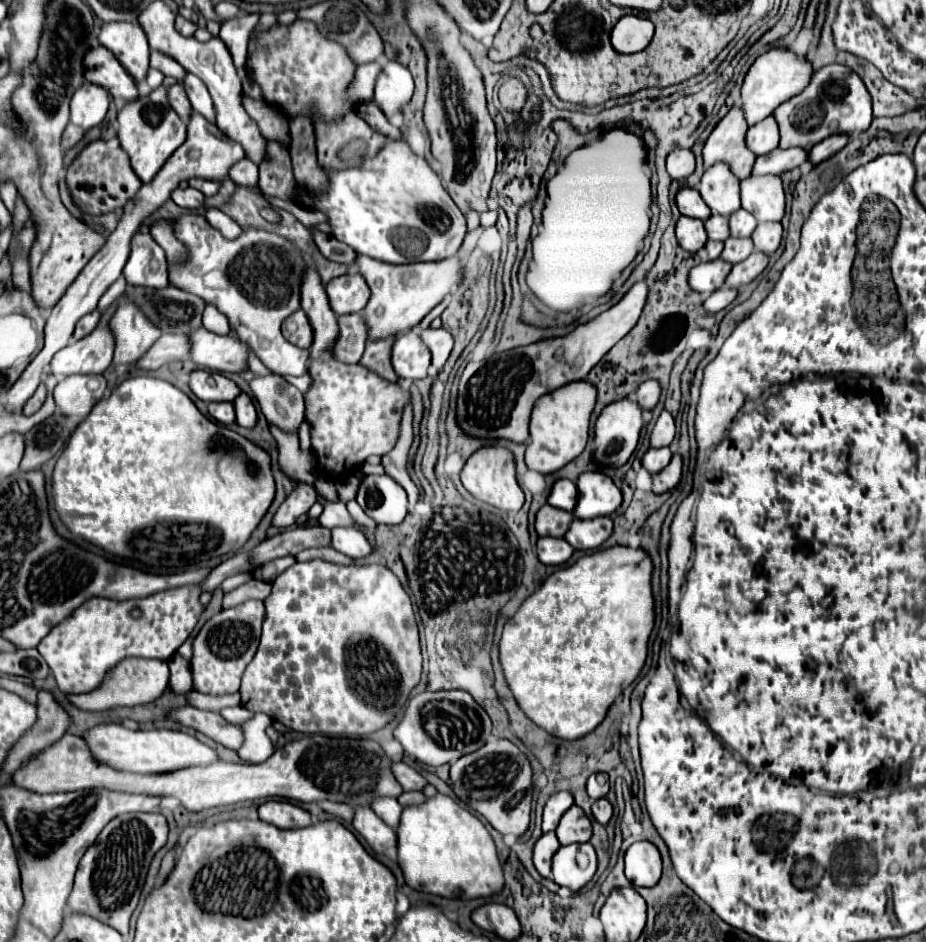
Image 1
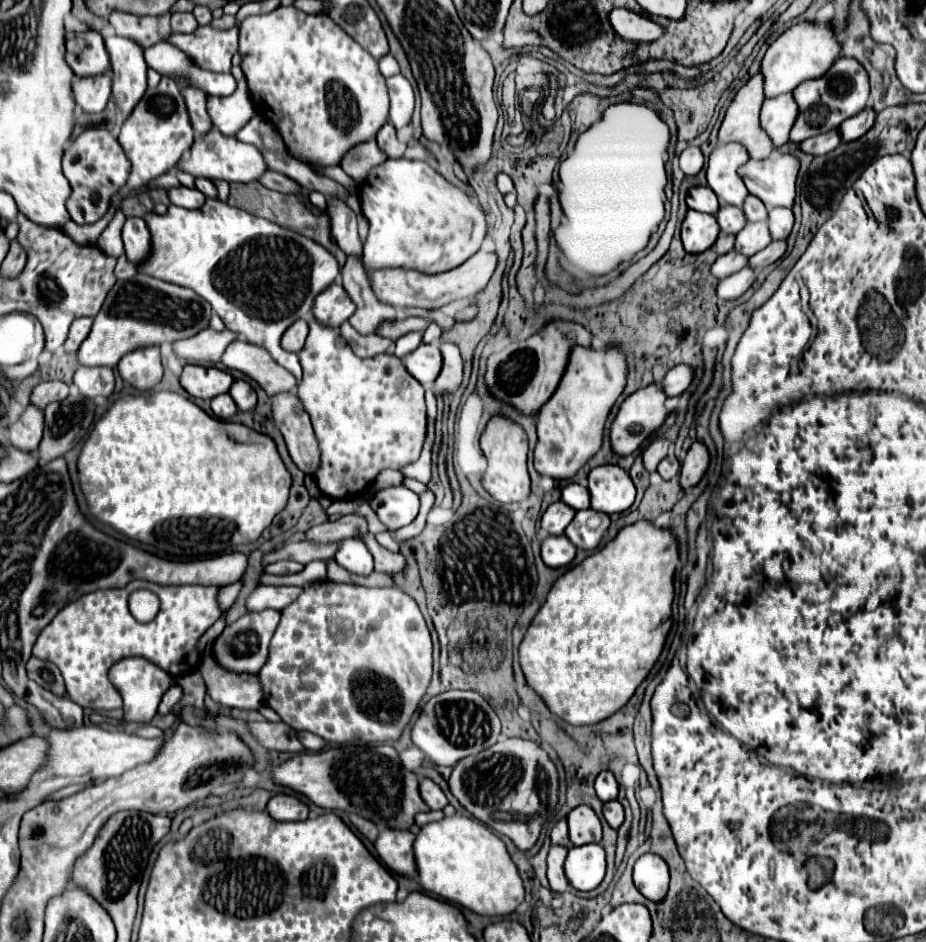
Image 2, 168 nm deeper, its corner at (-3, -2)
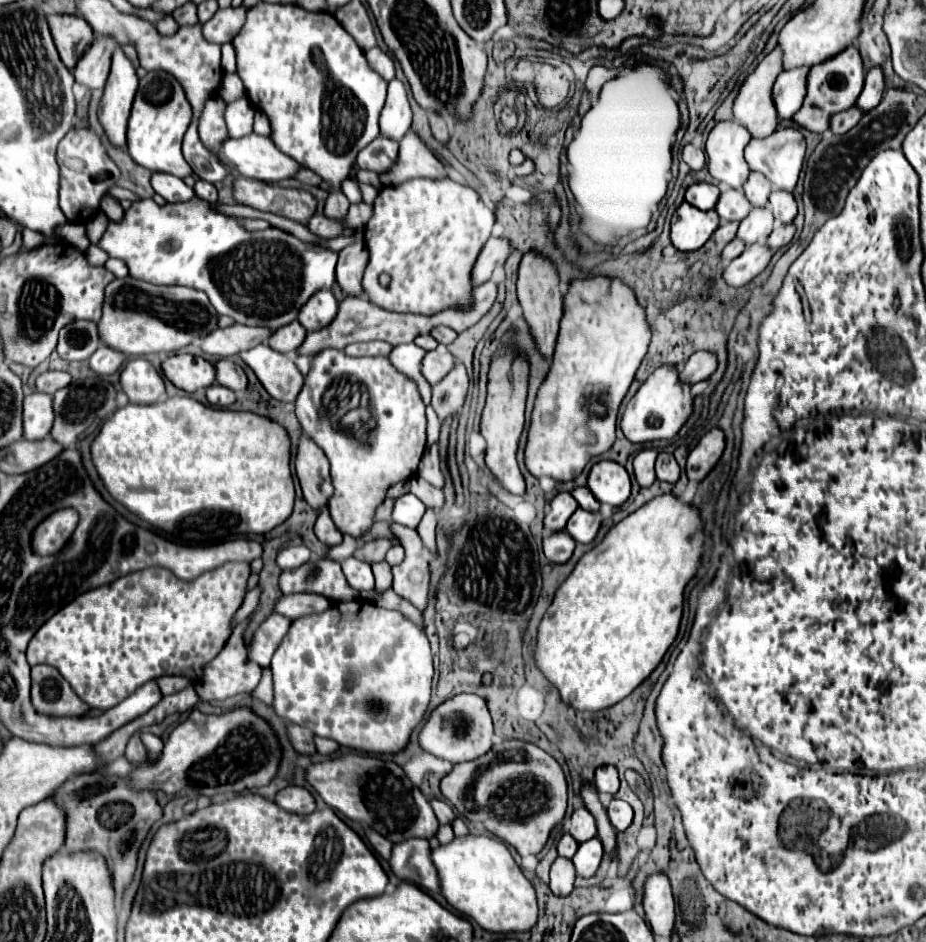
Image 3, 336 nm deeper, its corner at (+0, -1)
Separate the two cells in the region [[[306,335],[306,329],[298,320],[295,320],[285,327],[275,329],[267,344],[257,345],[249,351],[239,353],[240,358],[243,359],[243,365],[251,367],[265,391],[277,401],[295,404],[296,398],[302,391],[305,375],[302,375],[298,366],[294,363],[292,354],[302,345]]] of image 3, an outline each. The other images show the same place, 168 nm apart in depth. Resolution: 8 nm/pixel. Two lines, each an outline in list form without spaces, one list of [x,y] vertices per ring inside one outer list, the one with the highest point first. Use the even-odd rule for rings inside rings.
[[[295,320],[285,327],[275,329],[267,344],[278,353],[292,355],[302,345],[306,335],[306,329]]]
[[[261,344],[239,353],[243,365],[249,365],[265,391],[277,401],[295,404],[305,375],[294,363],[293,355],[278,353],[269,344]]]

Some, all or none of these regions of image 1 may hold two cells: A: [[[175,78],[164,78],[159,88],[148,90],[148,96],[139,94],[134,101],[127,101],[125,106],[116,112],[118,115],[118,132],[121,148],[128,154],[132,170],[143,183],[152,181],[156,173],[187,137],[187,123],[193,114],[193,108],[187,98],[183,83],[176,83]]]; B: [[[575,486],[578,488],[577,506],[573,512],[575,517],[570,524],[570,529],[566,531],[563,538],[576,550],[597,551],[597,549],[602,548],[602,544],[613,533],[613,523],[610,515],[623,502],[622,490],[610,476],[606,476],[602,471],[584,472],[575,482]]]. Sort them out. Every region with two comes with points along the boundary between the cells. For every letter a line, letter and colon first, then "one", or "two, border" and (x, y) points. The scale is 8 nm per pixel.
A: two, border (176, 83), (166, 91), (168, 102), (175, 113), (186, 123)
B: two, border (575, 517), (591, 518), (599, 515), (607, 515), (609, 517)

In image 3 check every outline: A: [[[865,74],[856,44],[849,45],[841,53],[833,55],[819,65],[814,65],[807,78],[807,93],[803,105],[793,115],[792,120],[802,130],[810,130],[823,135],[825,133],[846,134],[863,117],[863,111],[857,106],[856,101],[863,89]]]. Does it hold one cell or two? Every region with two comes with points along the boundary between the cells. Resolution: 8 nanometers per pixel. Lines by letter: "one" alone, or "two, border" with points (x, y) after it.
A: two, border (855, 104), (840, 110), (829, 120), (830, 132)

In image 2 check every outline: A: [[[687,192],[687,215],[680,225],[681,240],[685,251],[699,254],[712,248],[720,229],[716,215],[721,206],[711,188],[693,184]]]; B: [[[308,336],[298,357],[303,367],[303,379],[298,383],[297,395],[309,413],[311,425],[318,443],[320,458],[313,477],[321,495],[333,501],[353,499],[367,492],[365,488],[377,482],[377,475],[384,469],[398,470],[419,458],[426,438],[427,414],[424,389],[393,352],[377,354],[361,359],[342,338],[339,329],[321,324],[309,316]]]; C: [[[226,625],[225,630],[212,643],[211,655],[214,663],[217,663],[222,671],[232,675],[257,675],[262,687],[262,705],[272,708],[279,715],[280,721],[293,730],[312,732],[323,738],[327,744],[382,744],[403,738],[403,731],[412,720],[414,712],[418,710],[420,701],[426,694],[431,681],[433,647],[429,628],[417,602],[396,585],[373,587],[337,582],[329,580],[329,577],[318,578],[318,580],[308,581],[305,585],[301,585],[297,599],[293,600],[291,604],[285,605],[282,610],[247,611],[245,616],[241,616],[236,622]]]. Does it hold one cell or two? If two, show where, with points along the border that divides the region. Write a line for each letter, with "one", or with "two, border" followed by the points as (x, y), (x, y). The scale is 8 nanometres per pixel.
A: two, border (689, 209), (703, 211), (715, 216)
B: one
C: two, border (280, 611), (277, 625), (268, 643), (266, 659), (257, 674)

